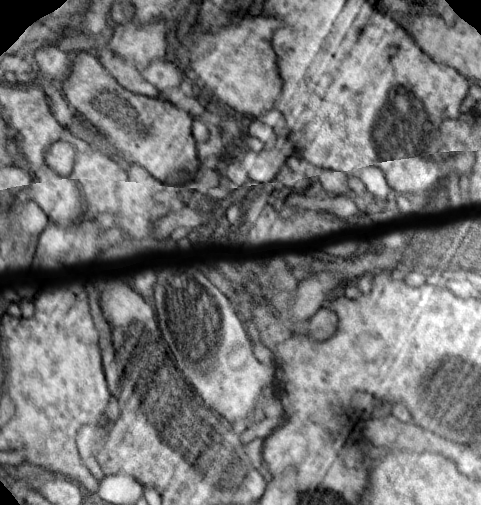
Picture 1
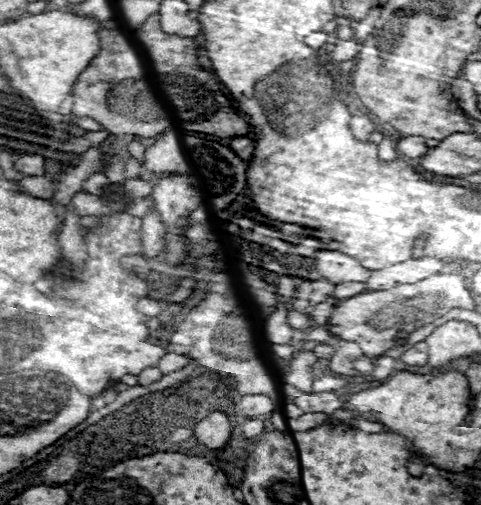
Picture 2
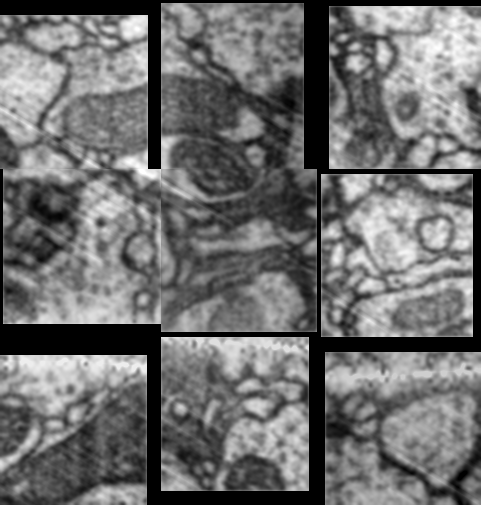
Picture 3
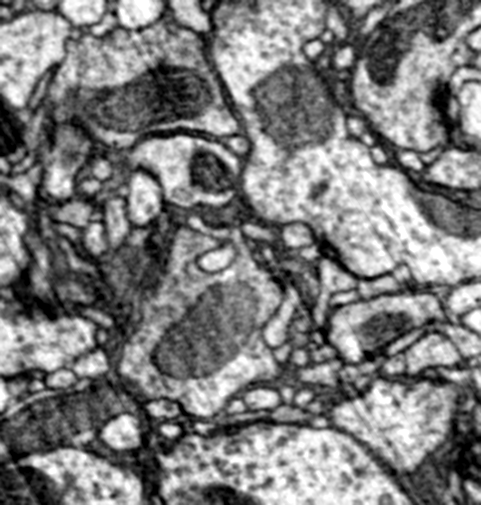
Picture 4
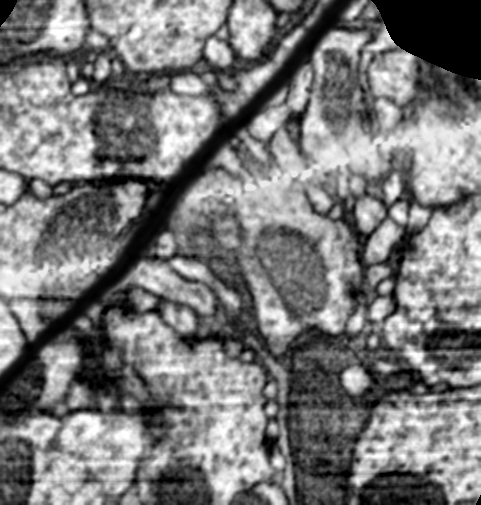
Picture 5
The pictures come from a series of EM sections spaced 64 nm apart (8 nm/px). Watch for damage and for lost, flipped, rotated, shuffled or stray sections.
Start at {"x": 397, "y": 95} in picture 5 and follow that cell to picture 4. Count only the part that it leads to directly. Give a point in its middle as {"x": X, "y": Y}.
{"x": 435, "y": 349}

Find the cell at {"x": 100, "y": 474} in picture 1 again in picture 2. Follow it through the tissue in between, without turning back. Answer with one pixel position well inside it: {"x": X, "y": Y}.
{"x": 176, "y": 18}

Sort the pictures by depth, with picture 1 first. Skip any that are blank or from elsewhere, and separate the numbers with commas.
1, 3, 5, 2, 4

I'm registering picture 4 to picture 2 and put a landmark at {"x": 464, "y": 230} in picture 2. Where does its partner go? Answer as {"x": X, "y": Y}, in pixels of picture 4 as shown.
{"x": 448, "y": 247}

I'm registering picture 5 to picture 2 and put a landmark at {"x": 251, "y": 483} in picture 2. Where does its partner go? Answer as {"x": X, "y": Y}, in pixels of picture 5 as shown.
{"x": 423, "y": 369}

